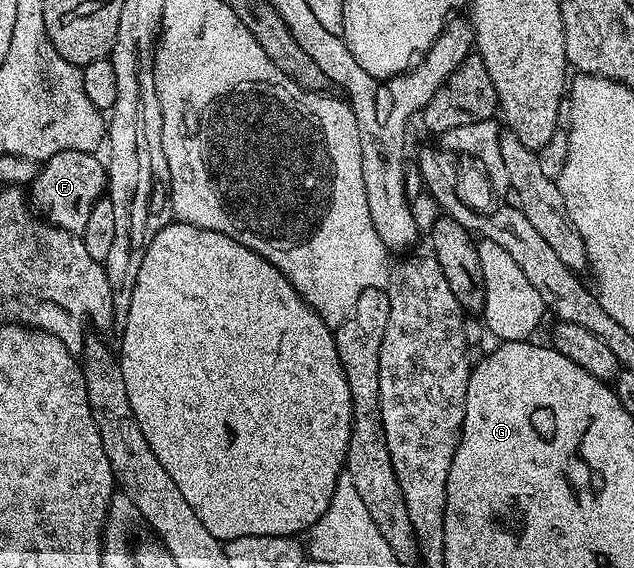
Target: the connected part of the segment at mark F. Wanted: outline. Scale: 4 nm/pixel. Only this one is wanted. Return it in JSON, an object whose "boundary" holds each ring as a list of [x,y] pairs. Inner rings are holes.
{"boundary":[[[60,150],[52,154],[41,165],[39,176],[29,183],[34,190],[35,200],[43,217],[56,228],[80,234],[84,230],[84,222],[88,222],[88,214],[97,200],[103,199],[108,188],[108,168],[98,161],[93,152],[80,150]]]}

